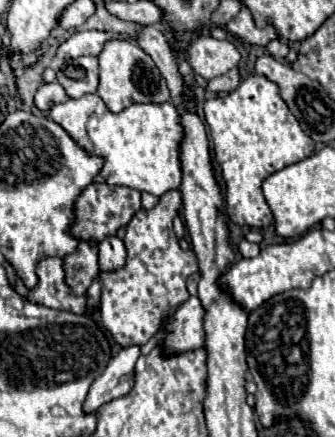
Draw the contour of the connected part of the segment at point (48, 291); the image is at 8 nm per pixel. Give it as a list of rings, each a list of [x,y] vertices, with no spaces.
[[[44,258],[36,270],[40,282],[34,290],[30,290],[28,300],[34,304],[42,304],[56,310],[68,310],[74,314],[84,314],[86,296],[72,296],[70,288],[64,282],[62,258]]]

